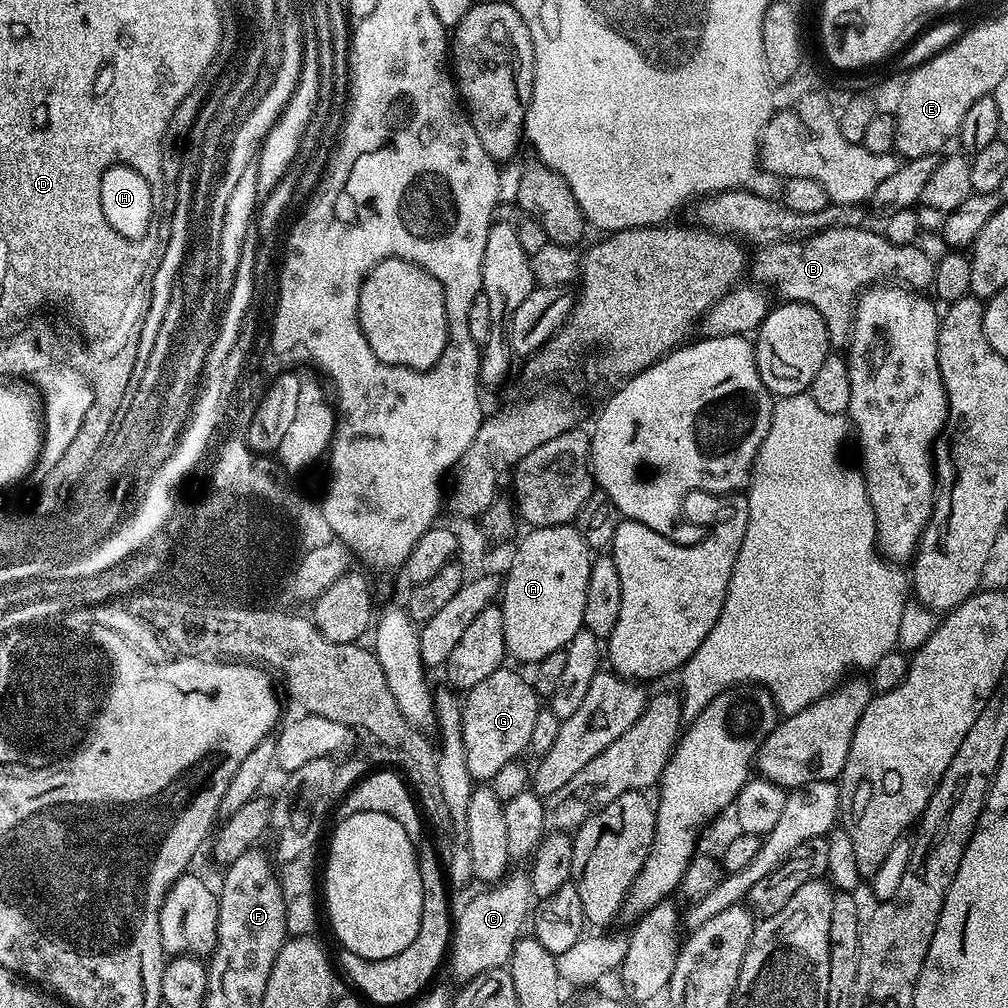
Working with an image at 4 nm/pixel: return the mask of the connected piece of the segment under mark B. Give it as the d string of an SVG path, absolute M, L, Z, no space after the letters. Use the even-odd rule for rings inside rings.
M861 226L858 228L831 228L825 232L811 233L803 237L803 239L785 238L765 248L768 249L766 249L765 252L761 254L760 261L758 261L757 264L753 266L753 268L751 265L750 276L752 272L754 279L761 280L761 282L756 281L761 285L776 284L777 290L780 291L782 295L784 295L783 299L785 301L814 306L814 310L818 310L818 314L822 314L822 322L826 322L828 338L833 345L847 345L852 334L852 314L856 310L856 298L860 295L861 292L864 291L865 288L871 288L872 285L881 282L899 282L901 285L907 286L913 290L928 290L932 287L934 282L934 274L936 273L936 265L934 263L933 257L928 257L927 254L924 253L922 249L920 249L920 246L917 246L916 244L891 244L883 234L881 234L879 231L871 232L871 230L868 229L868 226Z

